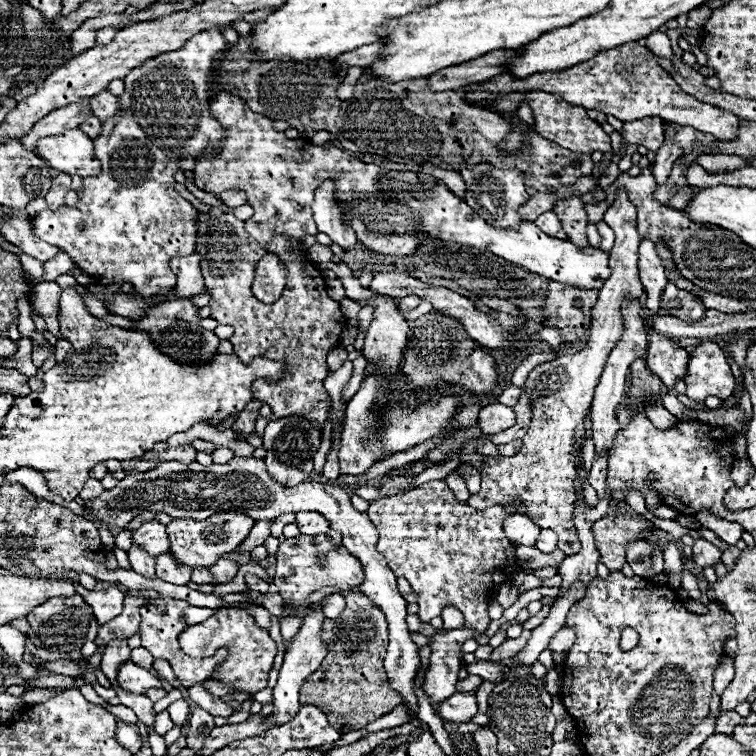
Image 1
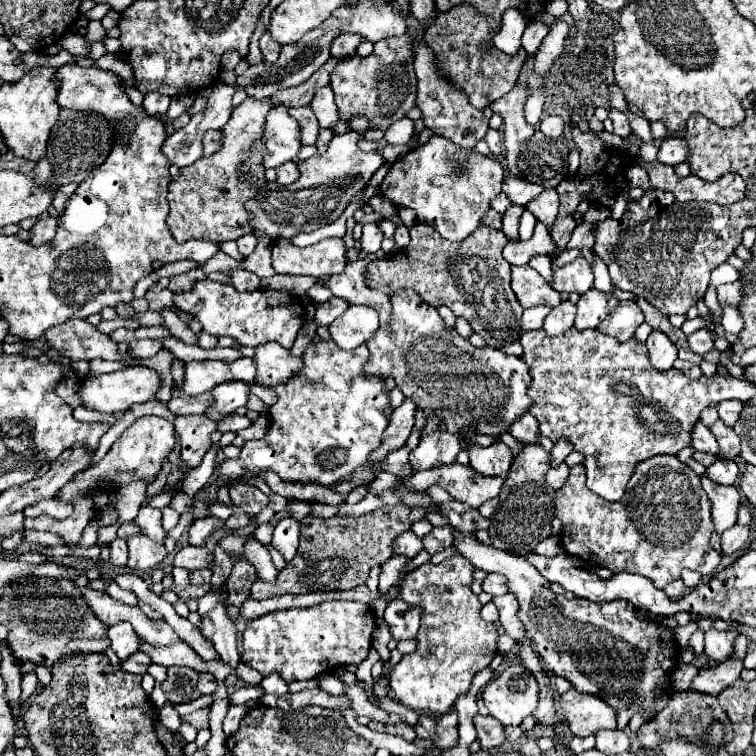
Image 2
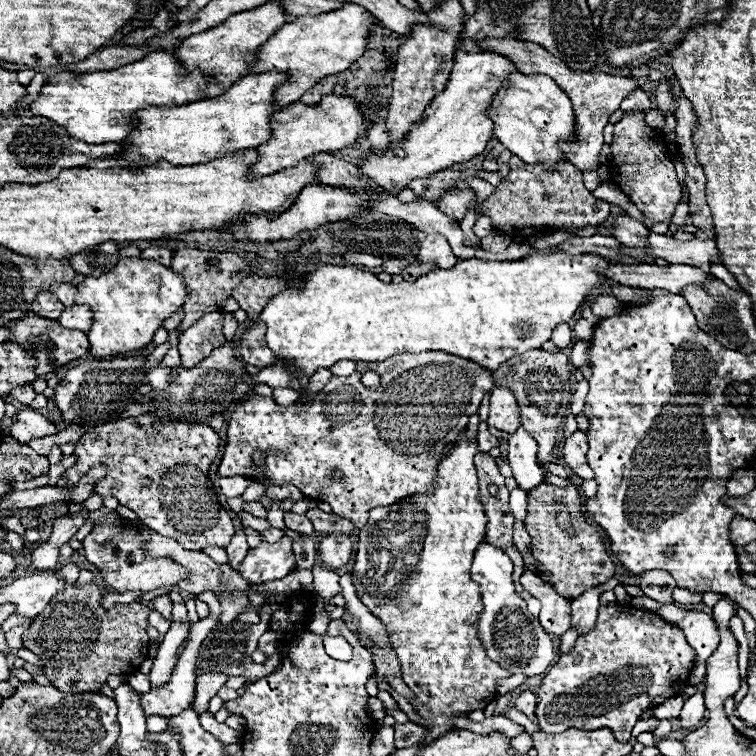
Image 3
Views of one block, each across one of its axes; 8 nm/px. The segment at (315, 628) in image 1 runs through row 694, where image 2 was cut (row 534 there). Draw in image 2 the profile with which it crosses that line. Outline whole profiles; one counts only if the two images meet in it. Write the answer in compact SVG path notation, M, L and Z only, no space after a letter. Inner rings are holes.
M282 518L274 528L272 548L278 550L286 562L290 562L296 556L298 530L300 530L300 522L296 522L294 518Z

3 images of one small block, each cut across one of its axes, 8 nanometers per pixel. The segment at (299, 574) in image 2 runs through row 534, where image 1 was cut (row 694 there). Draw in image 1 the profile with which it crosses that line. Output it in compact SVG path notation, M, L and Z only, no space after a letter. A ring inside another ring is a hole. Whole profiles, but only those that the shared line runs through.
M350 592L344 600L346 608L336 618L338 626L334 640L328 644L328 656L300 688L300 704L318 706L328 716L332 728L342 734L362 730L376 718L402 704L400 694L390 688L382 666L388 646L388 624L384 612L376 608L376 604L372 604L372 600L368 600L362 592Z

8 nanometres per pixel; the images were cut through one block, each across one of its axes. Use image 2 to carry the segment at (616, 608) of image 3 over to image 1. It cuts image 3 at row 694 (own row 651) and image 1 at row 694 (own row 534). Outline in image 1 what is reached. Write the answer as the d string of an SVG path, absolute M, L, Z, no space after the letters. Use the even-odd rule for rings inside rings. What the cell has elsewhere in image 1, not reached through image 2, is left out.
M456 692L448 700L444 700L438 706L438 710L440 710L440 714L446 720L452 720L452 722L470 722L478 714L478 702L476 702L476 696L472 692L468 692L468 694Z

